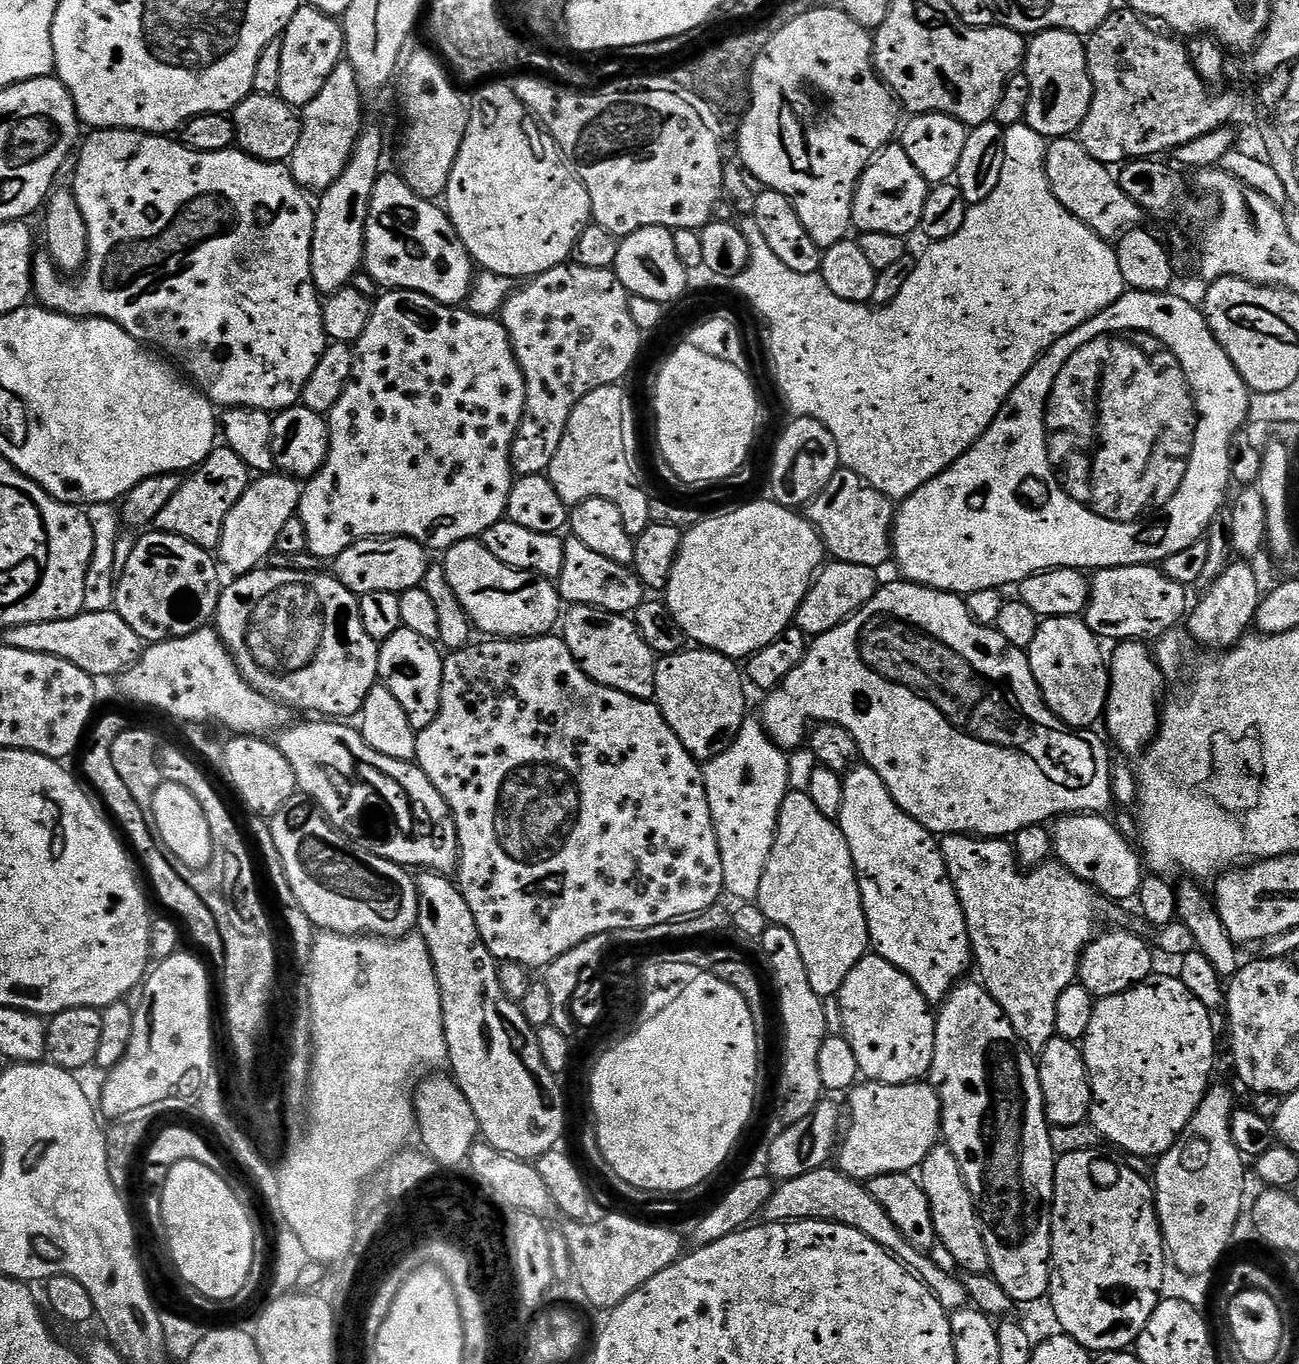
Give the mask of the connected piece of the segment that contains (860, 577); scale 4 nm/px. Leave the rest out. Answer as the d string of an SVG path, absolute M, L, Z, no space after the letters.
M828 562L816 573L806 598L802 598L802 606L796 611L795 627L801 628L804 635L815 638L834 630L834 626L853 616L870 598L874 598L878 587L877 569L870 566L858 566L850 562Z

